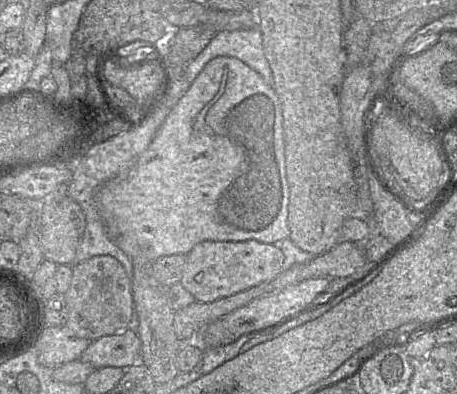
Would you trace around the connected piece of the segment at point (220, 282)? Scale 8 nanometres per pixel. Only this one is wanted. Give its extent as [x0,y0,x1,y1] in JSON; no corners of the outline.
[180,240,283,303]

